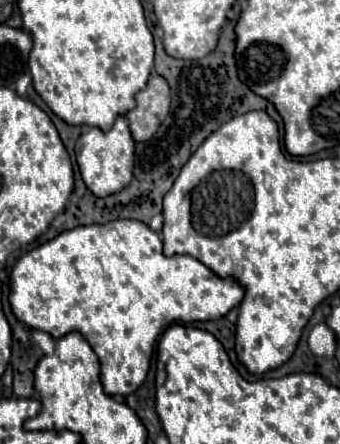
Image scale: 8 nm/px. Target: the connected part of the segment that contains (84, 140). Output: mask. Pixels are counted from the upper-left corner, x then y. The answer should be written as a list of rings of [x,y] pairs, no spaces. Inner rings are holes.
[[[120,116],[112,130],[102,132],[100,128],[90,128],[86,134],[82,134],[76,142],[76,160],[80,166],[80,174],[86,182],[86,186],[100,198],[110,196],[114,192],[120,192],[128,182],[132,180],[132,168],[134,168],[134,138],[128,128],[128,120]]]

